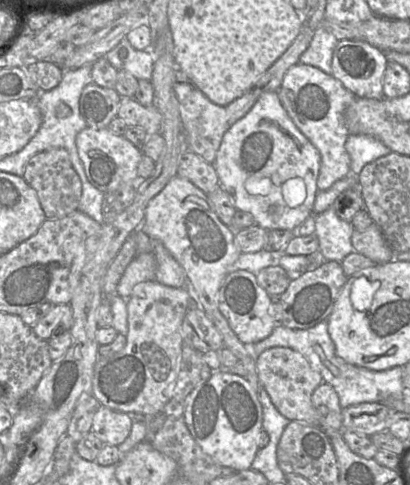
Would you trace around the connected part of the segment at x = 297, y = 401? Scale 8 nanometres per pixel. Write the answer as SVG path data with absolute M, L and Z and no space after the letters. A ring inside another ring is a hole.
M286 347L269 348L254 355L258 378L277 410L290 421L318 425L318 414L312 404L314 390L323 383L322 376L312 369L299 352Z

